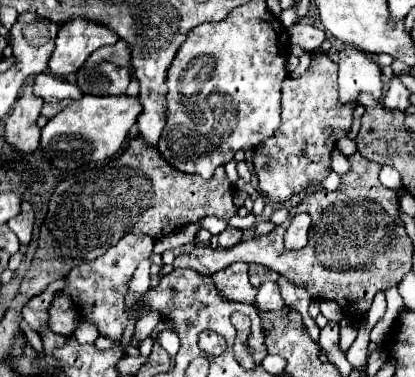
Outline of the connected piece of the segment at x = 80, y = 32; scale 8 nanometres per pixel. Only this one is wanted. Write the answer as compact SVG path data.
M74 16L60 26L48 68L54 76L66 78L68 74L74 74L94 50L106 44L116 44L118 40L116 32L108 26L90 22L84 16Z

